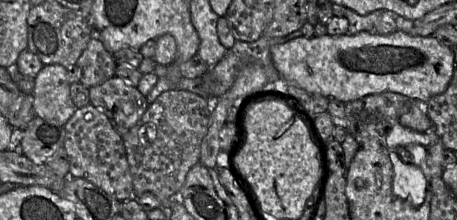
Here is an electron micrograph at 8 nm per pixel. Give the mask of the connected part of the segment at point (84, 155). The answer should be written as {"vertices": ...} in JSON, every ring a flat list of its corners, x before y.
{"vertices":[[88,104,77,108,63,127,63,147,70,164,69,178,83,178,121,202,133,198,132,175,123,139,106,115]]}

